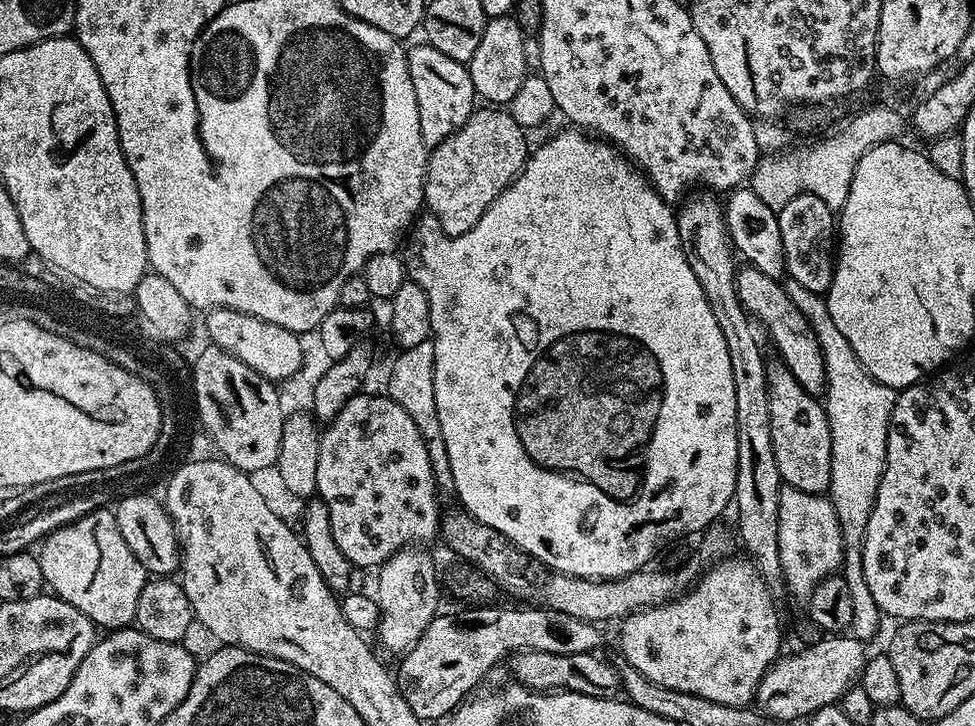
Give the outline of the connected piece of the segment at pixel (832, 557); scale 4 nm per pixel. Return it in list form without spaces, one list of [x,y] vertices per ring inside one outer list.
[[[797,488],[780,490],[780,563],[782,576],[796,592],[811,593],[818,582],[837,575],[844,562],[844,538],[840,519],[827,495]]]

